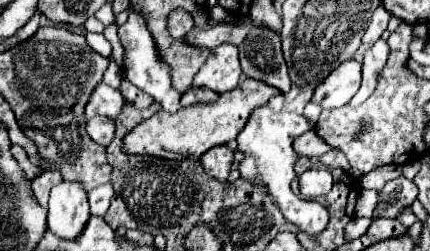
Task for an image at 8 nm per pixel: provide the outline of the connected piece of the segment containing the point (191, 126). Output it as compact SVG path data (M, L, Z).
M246 78L234 90L220 94L216 102L192 104L188 108L180 108L180 112L174 112L174 114L160 110L154 116L150 116L148 120L140 122L132 132L128 132L128 136L124 138L124 152L150 154L150 156L170 158L170 160L184 158L184 156L200 158L208 148L234 140L240 134L240 130L244 128L244 124L248 122L250 114L256 108L268 104L268 100L278 94L282 94L278 88L262 84L260 80Z

